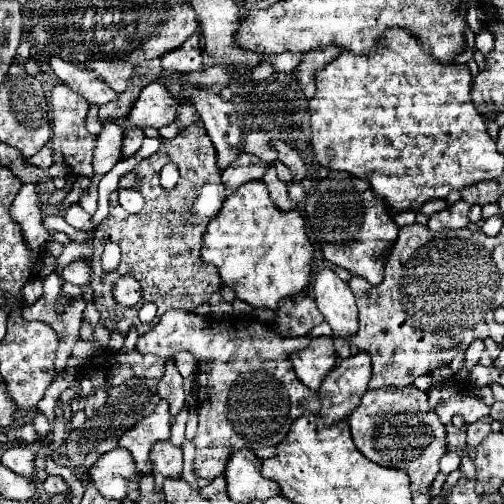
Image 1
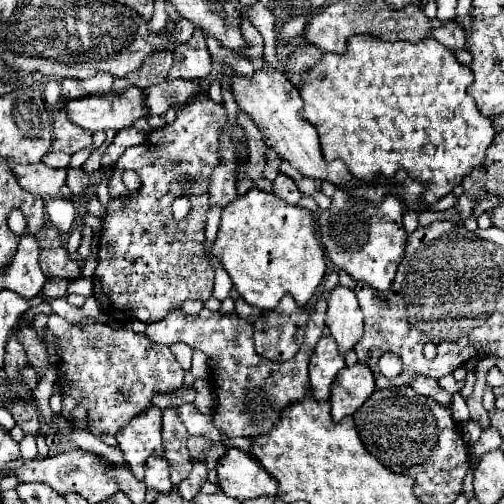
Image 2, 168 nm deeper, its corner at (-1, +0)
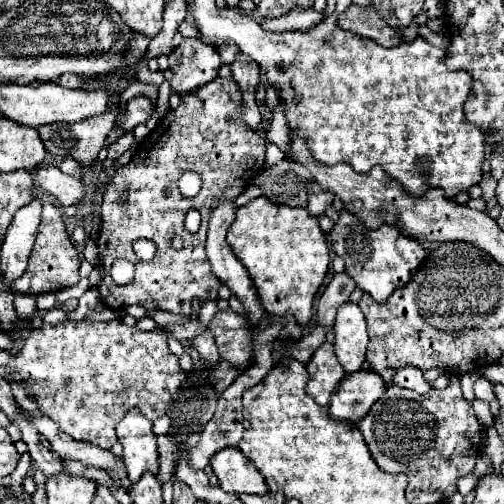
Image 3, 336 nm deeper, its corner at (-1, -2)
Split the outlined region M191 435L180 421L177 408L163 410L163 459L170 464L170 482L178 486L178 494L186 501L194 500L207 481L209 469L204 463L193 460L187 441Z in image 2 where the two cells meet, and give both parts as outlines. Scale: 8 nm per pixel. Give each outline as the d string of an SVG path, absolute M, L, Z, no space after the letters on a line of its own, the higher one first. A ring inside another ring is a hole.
M177 408L163 410L162 448L163 459L170 464L170 482L179 485L192 472L193 456L189 452L187 441L191 435L180 421Z
M192 461L192 472L187 479L180 482L178 486L178 494L186 501L194 500L194 497L201 492L202 486L207 481L209 469L200 461Z

